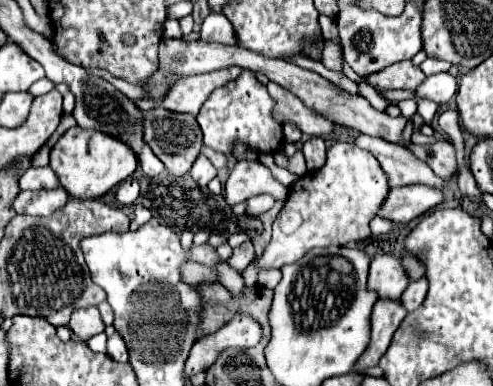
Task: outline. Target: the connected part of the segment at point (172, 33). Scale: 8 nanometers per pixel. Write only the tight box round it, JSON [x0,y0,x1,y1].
[163,19,183,38]

